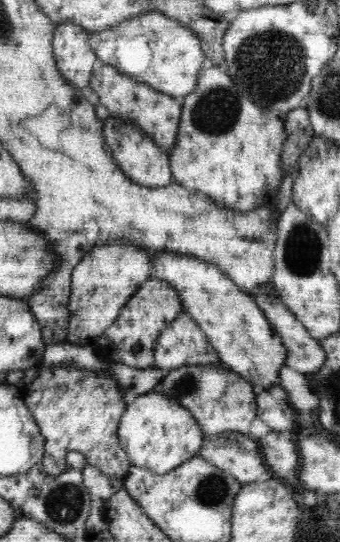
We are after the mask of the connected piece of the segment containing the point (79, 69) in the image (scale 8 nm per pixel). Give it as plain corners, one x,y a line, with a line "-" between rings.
72,21
56,25
52,37
52,52
58,72
69,85
83,89
90,85
97,56
89,47
89,32

